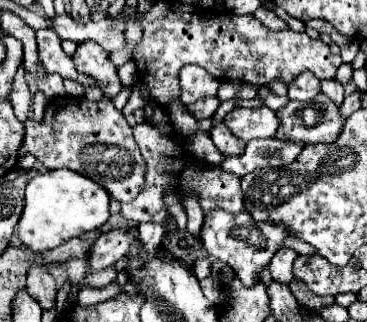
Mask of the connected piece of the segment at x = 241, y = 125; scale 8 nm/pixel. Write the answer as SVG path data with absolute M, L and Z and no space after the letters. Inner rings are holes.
M234 108L224 116L224 124L230 128L230 132L248 142L252 138L274 138L274 132L278 128L278 118L270 108Z

